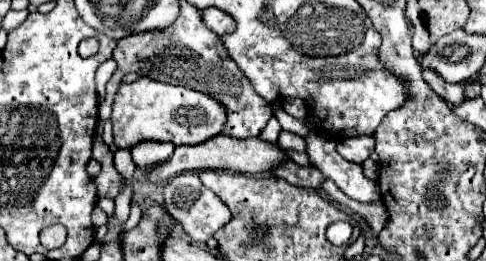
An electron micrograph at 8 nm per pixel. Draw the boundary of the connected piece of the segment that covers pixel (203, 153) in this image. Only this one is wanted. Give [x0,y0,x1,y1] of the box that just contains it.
[146,133,288,183]

